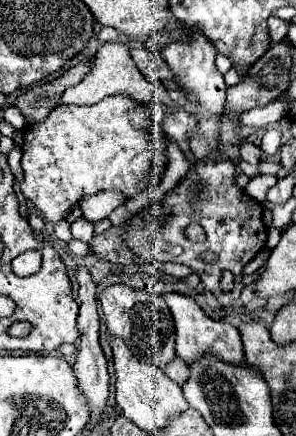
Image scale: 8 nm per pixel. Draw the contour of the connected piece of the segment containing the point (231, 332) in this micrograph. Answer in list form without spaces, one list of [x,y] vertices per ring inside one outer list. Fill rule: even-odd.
[[[164,291],[162,299],[166,301],[166,305],[172,311],[174,325],[176,325],[176,355],[182,357],[184,363],[196,361],[204,353],[212,353],[212,355],[222,357],[224,361],[236,363],[236,365],[244,361],[242,337],[240,337],[240,331],[236,327],[210,319],[190,295],[184,295],[184,293],[178,293],[178,291]]]

